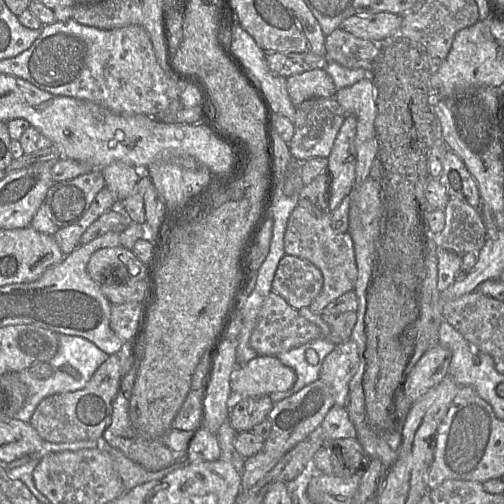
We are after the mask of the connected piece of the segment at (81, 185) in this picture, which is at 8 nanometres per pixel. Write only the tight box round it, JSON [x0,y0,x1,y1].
[44,169,106,228]

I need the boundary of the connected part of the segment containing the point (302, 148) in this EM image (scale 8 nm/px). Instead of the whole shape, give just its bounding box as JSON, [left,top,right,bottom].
[288,98,346,162]

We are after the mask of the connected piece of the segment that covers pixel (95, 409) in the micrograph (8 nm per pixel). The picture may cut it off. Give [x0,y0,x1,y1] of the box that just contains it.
[29,341,131,443]

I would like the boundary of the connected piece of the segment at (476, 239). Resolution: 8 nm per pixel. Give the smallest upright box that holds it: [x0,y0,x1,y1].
[434,198,487,256]

